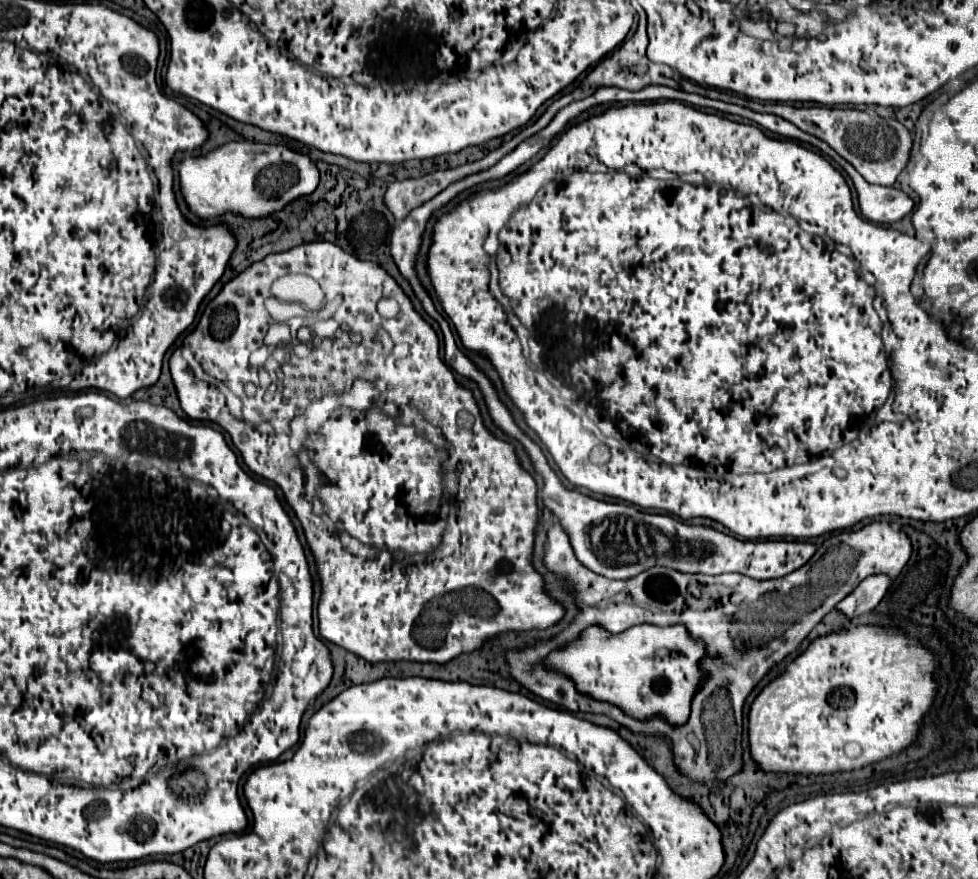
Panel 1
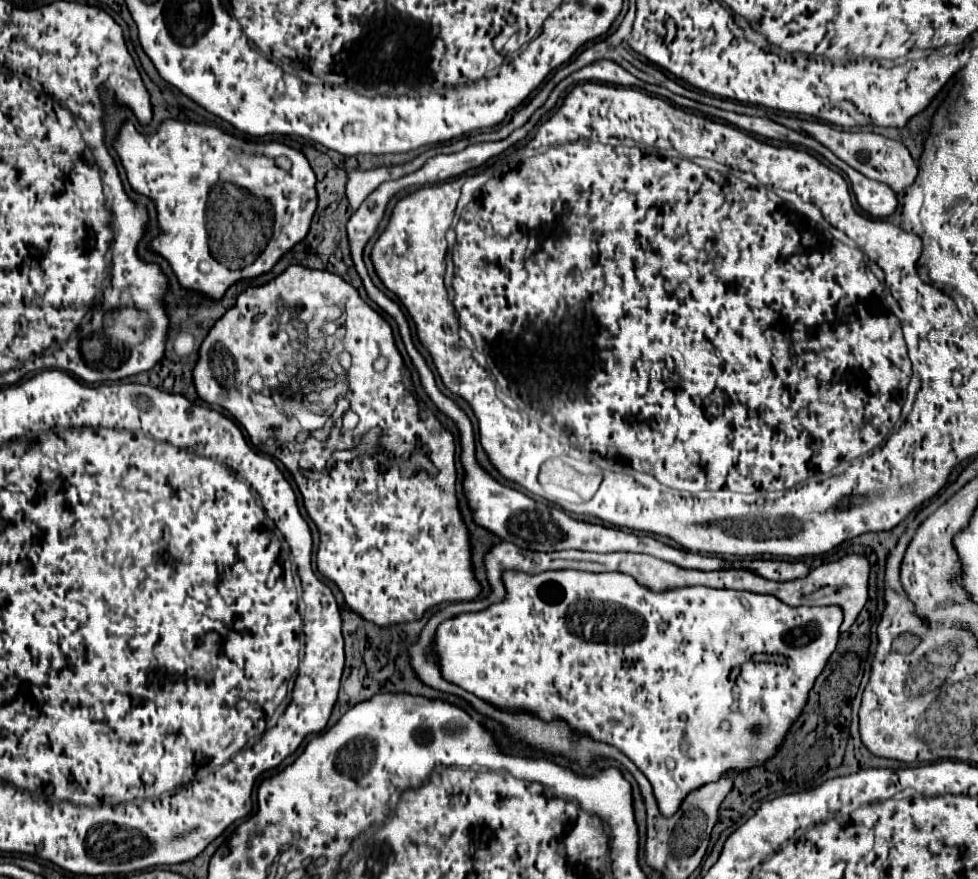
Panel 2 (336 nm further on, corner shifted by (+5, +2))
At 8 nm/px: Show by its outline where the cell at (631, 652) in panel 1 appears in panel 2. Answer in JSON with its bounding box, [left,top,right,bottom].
[435,570,843,816]

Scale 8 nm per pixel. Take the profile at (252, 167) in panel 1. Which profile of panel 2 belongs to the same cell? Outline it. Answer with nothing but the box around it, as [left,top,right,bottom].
[115,120,317,300]

